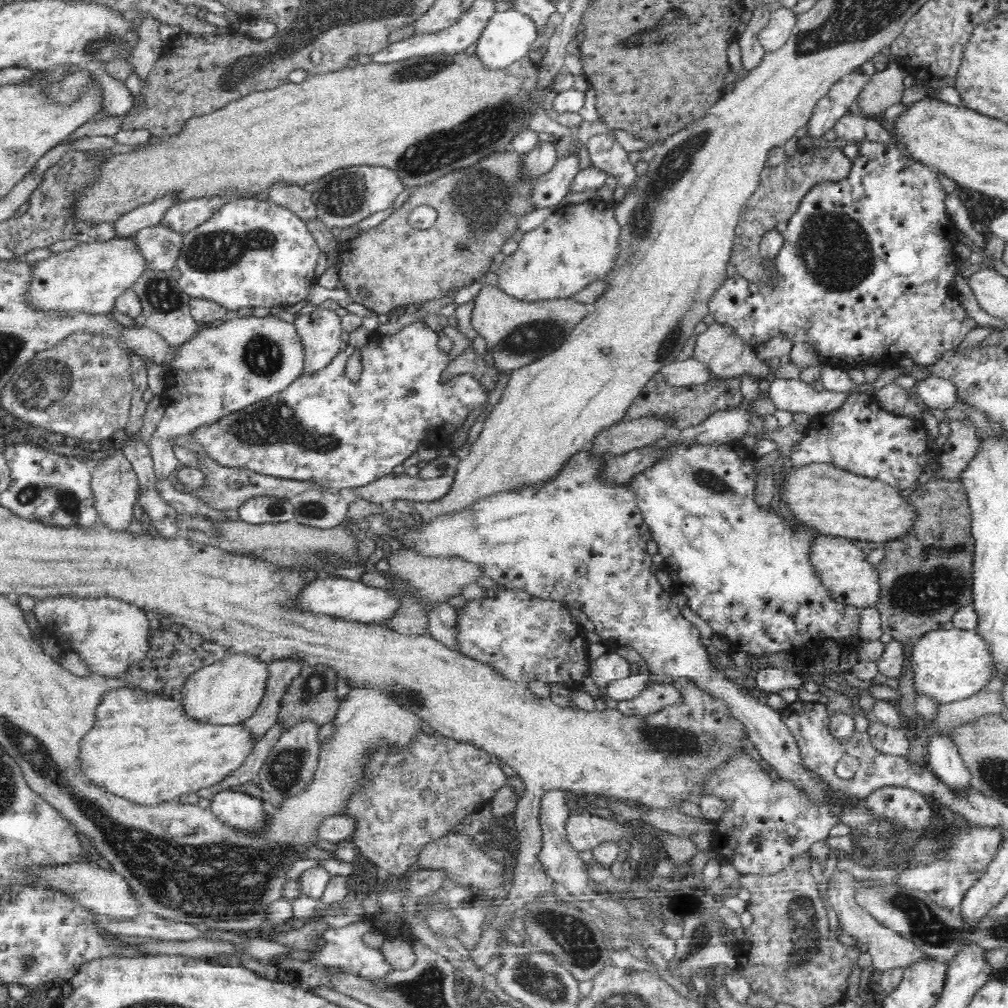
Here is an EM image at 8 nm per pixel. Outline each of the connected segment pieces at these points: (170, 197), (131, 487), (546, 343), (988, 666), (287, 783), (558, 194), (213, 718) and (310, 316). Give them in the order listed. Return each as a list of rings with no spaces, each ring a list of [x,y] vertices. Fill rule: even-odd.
[[[168,193],[125,212],[116,222],[116,236],[130,237],[145,226],[157,225],[164,213],[178,202],[178,193]]]
[[[112,449],[103,460],[92,468],[91,487],[96,497],[96,509],[99,518],[111,529],[126,530],[133,518],[133,508],[136,494],[139,490],[137,473],[134,471],[130,460],[126,458],[123,449]]]
[[[482,282],[471,312],[472,326],[486,340],[488,351],[494,354],[497,372],[512,372],[533,361],[540,360],[544,352],[552,352],[573,329],[590,314],[588,305],[574,298],[539,300],[533,303],[516,300],[504,294],[498,287]]]
[[[956,627],[919,637],[912,647],[910,666],[916,692],[934,697],[940,704],[964,700],[991,688],[996,677],[996,661],[988,641],[976,630]]]
[[[306,722],[296,724],[278,739],[266,762],[257,776],[257,783],[263,792],[263,800],[269,809],[280,809],[289,799],[306,792],[306,788],[314,782],[316,768],[320,757],[320,726]]]
[[[578,154],[557,158],[556,164],[548,174],[541,176],[531,188],[531,201],[534,209],[559,206],[579,168]]]
[[[248,655],[225,656],[196,669],[176,694],[184,714],[196,722],[212,726],[244,724],[260,706],[268,678],[268,664]]]
[[[319,306],[302,311],[295,320],[304,348],[303,374],[323,371],[343,350],[340,338],[343,327],[334,310]]]

